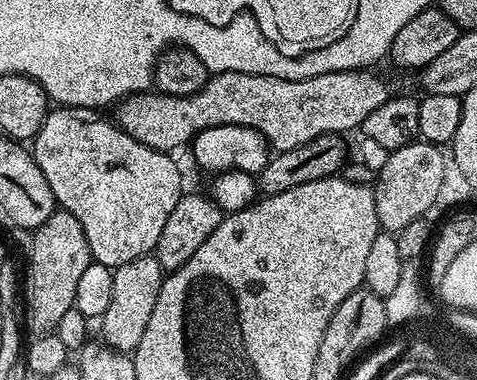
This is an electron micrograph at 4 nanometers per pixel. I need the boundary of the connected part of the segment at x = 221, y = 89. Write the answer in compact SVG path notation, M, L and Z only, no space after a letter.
M353 69L343 73L317 72L305 81L287 81L267 75L253 73L218 73L207 78L203 89L189 97L175 97L155 91L134 93L119 102L114 114L120 128L126 131L138 143L146 143L146 147L154 147L158 151L171 154L172 149L180 149L189 144L197 133L219 125L241 125L256 129L276 153L285 153L294 147L302 147L302 143L310 143L323 133L347 134L347 129L359 130L361 123L374 111L374 107L382 107L390 96L388 85L368 69Z

